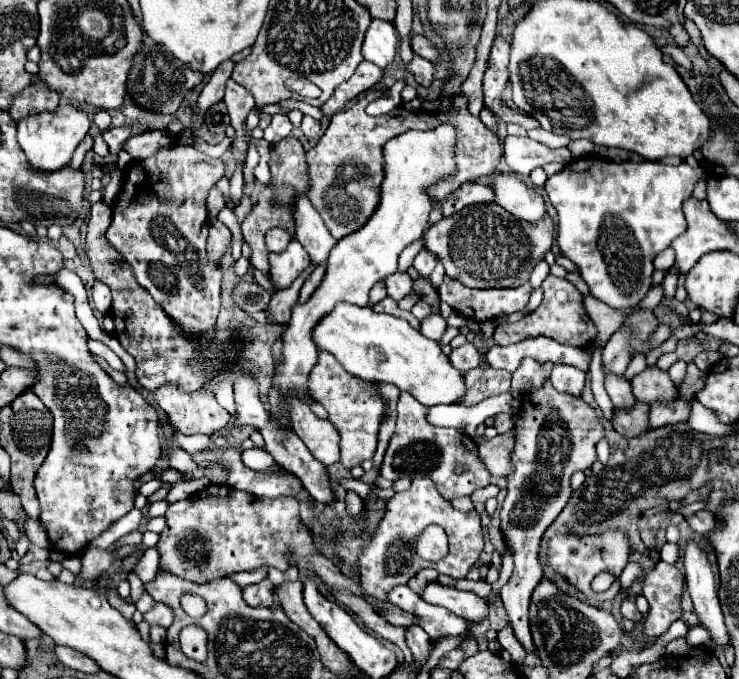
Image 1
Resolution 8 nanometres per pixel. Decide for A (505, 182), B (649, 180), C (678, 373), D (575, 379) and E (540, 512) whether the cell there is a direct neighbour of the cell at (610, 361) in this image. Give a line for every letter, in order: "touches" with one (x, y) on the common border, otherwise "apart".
A: apart
B: touches (628, 340)
C: apart
D: apart
E: apart

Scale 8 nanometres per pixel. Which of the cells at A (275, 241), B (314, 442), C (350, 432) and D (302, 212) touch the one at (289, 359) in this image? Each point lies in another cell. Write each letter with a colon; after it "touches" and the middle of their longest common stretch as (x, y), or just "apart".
A: apart
B: touches (289, 408)
C: touches (309, 373)
D: touches (330, 252)

